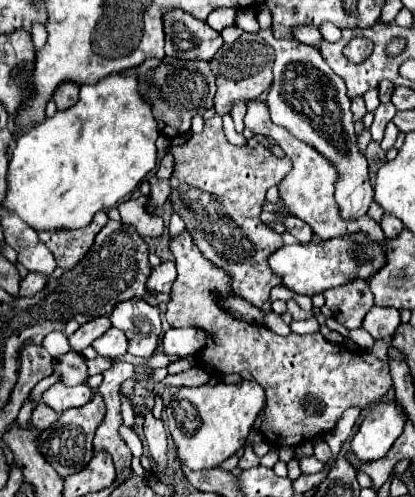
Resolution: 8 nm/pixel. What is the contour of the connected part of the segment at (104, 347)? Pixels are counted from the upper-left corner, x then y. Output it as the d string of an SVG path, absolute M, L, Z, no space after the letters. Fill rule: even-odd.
M109 328L103 336L99 336L93 344L95 352L99 356L107 356L107 358L117 358L117 356L123 356L127 354L127 338L121 330L117 328Z

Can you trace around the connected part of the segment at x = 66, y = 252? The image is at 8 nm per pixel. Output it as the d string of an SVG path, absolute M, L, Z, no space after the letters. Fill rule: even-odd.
M97 212L89 226L77 228L77 232L39 232L39 240L53 252L57 266L71 270L91 248L97 232L107 224L107 214Z

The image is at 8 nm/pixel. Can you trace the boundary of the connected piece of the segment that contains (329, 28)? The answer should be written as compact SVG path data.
M324 22L319 31L323 38L329 42L336 42L341 38L341 30L330 22Z

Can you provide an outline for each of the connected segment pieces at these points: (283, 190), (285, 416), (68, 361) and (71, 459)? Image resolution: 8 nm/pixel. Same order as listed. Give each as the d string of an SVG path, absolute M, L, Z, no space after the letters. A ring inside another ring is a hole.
M247 102L245 126L249 130L253 130L255 134L271 136L283 148L285 156L293 162L293 170L279 184L279 194L283 198L283 206L287 210L291 210L297 218L307 222L321 240L329 240L329 238L337 238L337 236L343 236L343 234L353 234L353 232L363 230L363 232L369 234L369 238L373 242L381 242L381 246L385 248L385 234L383 234L379 222L375 222L369 214L361 216L361 220L341 220L339 206L335 202L335 182L337 182L337 176L339 176L337 170L335 170L335 164L331 164L325 156L321 156L313 146L305 144L303 140L297 140L287 128L271 124L263 102Z
M189 232L171 238L169 248L179 274L173 282L171 300L167 304L167 322L175 328L195 326L205 330L207 344L195 356L195 364L199 368L213 376L249 372L253 380L265 388L269 412L265 412L261 422L261 434L273 448L297 446L333 430L347 408L369 408L393 386L389 364L367 350L351 352L345 344L325 340L321 332L279 336L265 326L233 318L215 300L215 292L221 296L233 294L229 274L221 272L221 268L203 258Z
M73 350L67 352L65 356L53 358L53 366L55 366L55 372L61 376L61 382L65 382L65 384L73 384L73 386L83 384L89 378L83 356Z
M95 396L91 402L87 402L81 408L65 410L53 426L49 426L47 430L43 430L39 434L39 450L45 456L45 460L59 472L59 476L67 478L67 476L83 470L89 464L87 454L89 456L93 454L93 436L104 416L105 402L101 396Z

